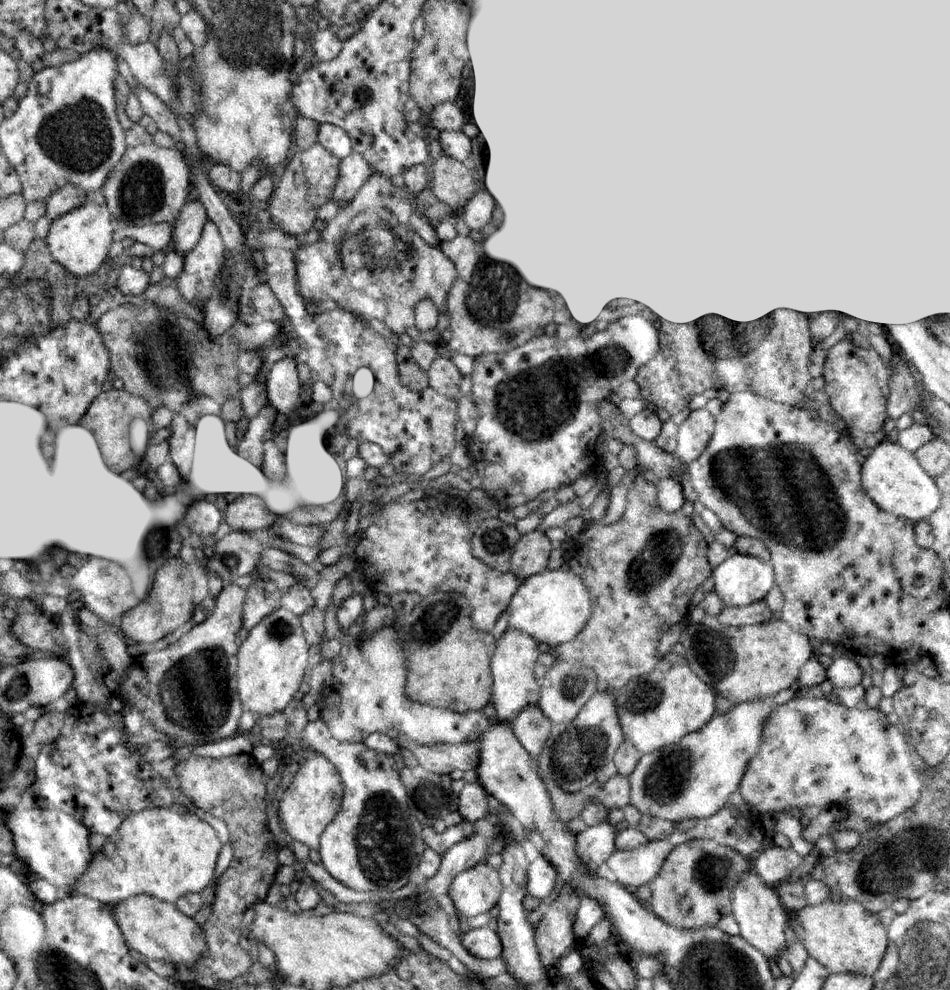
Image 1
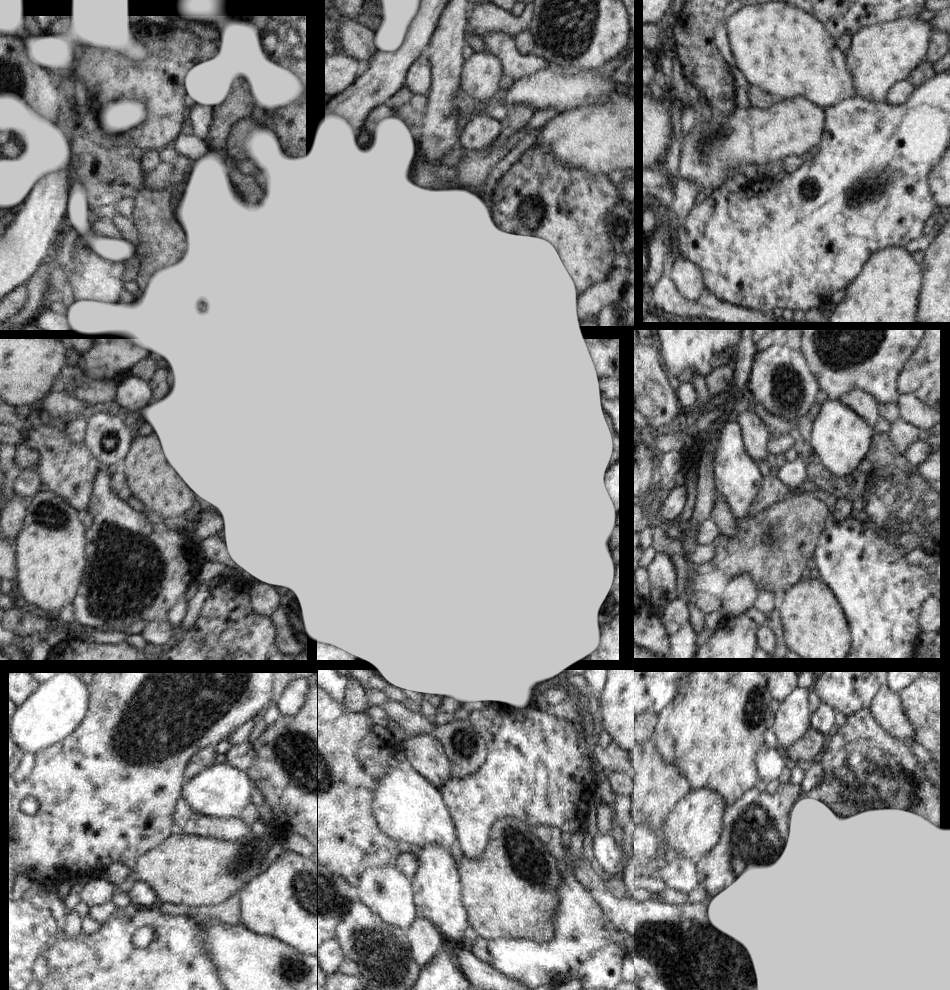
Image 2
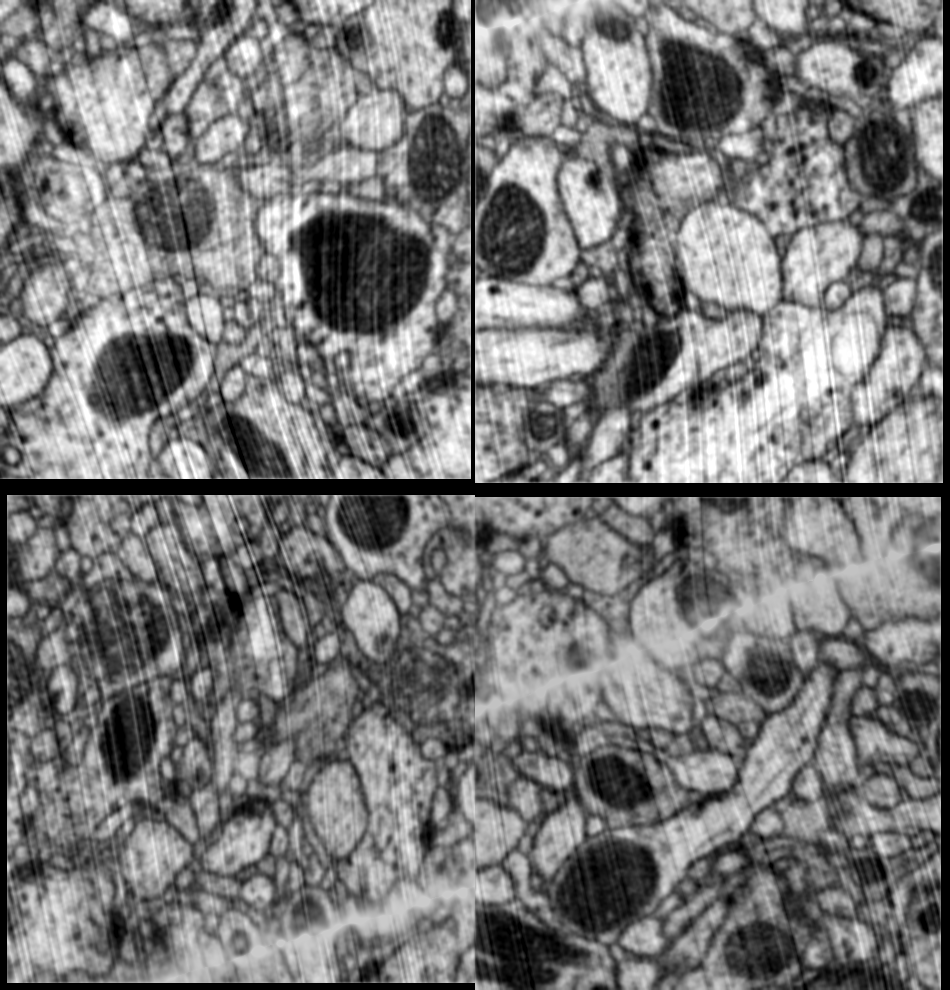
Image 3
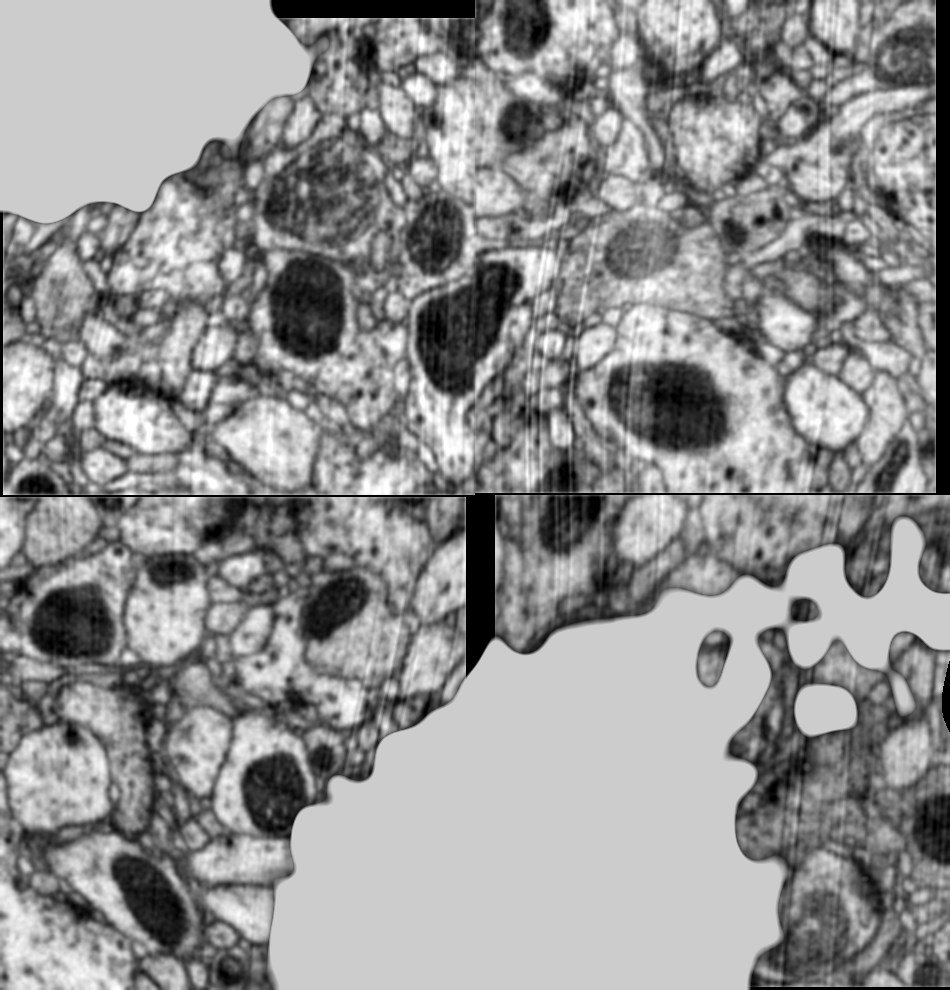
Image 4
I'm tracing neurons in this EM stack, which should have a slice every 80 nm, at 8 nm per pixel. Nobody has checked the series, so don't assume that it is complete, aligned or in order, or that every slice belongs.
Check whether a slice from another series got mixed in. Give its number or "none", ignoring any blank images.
none

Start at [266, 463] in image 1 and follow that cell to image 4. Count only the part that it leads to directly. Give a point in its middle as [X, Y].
[277, 445]

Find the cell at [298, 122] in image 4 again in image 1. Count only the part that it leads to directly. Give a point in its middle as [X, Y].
[355, 171]

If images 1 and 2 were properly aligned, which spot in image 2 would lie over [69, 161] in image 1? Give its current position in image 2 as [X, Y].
[851, 359]

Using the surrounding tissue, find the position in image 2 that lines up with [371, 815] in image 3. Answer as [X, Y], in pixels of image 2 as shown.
[857, 630]

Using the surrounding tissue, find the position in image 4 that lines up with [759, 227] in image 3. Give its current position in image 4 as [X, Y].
[26, 745]

